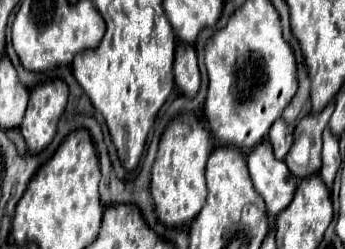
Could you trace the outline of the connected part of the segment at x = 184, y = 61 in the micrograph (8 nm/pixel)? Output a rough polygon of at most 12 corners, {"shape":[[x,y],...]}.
{"shape":[[177,42],[175,84],[185,96],[199,90],[195,48]]}

